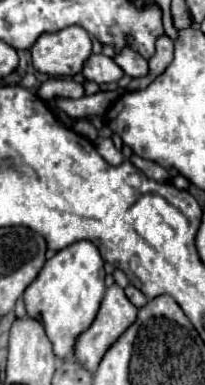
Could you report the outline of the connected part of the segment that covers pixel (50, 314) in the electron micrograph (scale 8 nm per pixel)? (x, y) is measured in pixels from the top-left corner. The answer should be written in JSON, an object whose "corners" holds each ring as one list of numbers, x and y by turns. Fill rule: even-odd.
{"corners":[[89,240,75,242,59,250,51,260,45,262,37,278,27,286,23,298,27,306,27,316,37,318,53,344,53,350,59,358,71,356,75,338,85,332,101,304,101,292,105,292,105,270,103,258,97,246]]}

